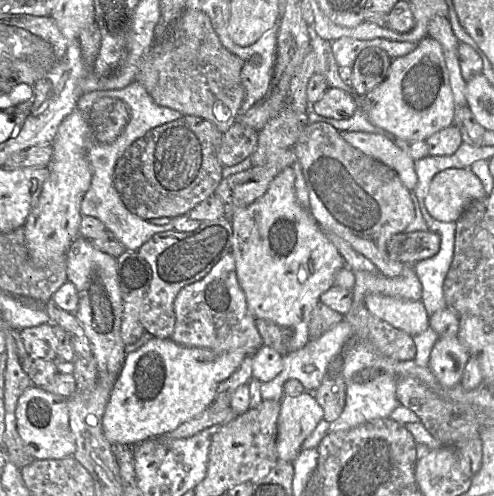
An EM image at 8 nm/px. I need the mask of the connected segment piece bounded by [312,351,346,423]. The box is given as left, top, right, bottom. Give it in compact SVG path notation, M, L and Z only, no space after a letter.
M342 351L331 360L320 386L312 394L323 409L323 420L331 423L340 416L346 401Z

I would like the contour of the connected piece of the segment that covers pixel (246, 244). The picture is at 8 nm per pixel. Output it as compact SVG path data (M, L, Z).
M292 166L283 169L269 184L265 194L252 204L240 208L230 216L230 222L233 230L231 253L235 258L235 271L239 285L241 286L249 312L256 319L265 319L275 323L276 325L290 331L290 339L288 341L288 351L292 352L304 347L309 341L308 324L313 308L319 303L322 293L327 291L334 285L334 277L338 270L344 265L344 260L336 248L336 246L328 238L327 234L314 221L309 212L305 210L298 202L295 194L295 173Z

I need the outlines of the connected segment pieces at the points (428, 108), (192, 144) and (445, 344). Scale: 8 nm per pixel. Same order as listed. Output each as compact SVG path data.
M428 36L409 54L392 59L383 82L363 99L369 121L396 138L426 141L434 133L453 125L456 105L440 43Z
M183 115L149 130L137 139L118 159L113 174L113 185L127 210L146 221L160 217L174 218L187 215L196 205L214 195L223 178L223 166L217 158L222 134L209 120Z
M439 336L429 359L429 368L437 381L451 388L460 384L470 355L458 336Z

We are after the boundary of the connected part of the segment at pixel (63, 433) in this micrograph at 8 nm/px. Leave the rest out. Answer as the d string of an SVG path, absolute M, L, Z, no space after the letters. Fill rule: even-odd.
M32 385L19 397L15 414L18 434L25 450L34 460L73 457L76 444L70 430L68 401L65 397Z

